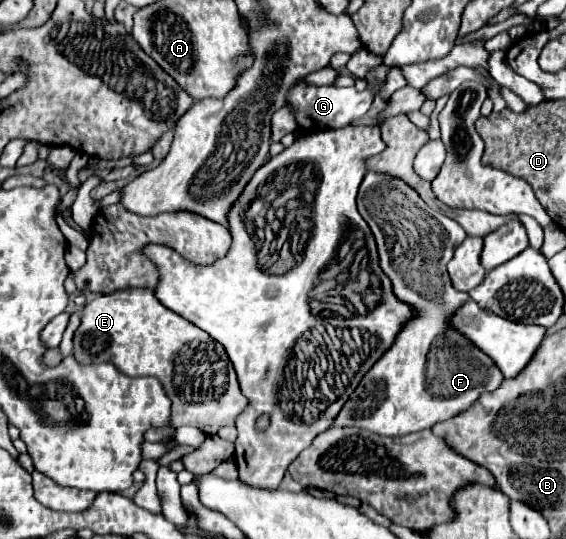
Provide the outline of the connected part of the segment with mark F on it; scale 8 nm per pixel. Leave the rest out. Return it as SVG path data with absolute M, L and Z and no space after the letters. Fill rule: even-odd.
M365 174L357 194L357 208L373 230L381 268L391 278L397 298L415 304L417 318L407 322L393 348L363 376L333 426L353 426L397 438L427 430L467 410L481 392L495 390L503 382L503 374L491 358L447 326L447 318L455 308L469 300L469 294L451 286L445 268L455 248L465 240L465 230L455 220L431 210L405 182L387 178L387 174Z

